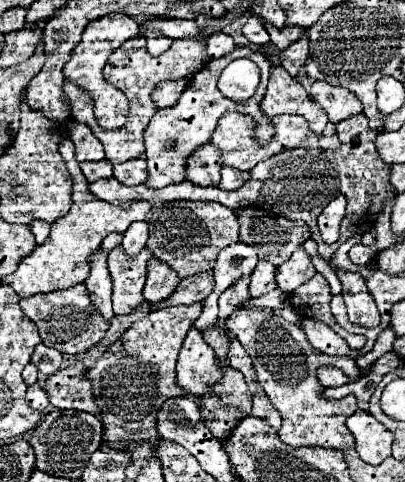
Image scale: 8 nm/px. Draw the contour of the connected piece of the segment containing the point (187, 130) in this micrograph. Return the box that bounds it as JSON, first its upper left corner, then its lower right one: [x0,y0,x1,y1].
[144,48,272,188]

